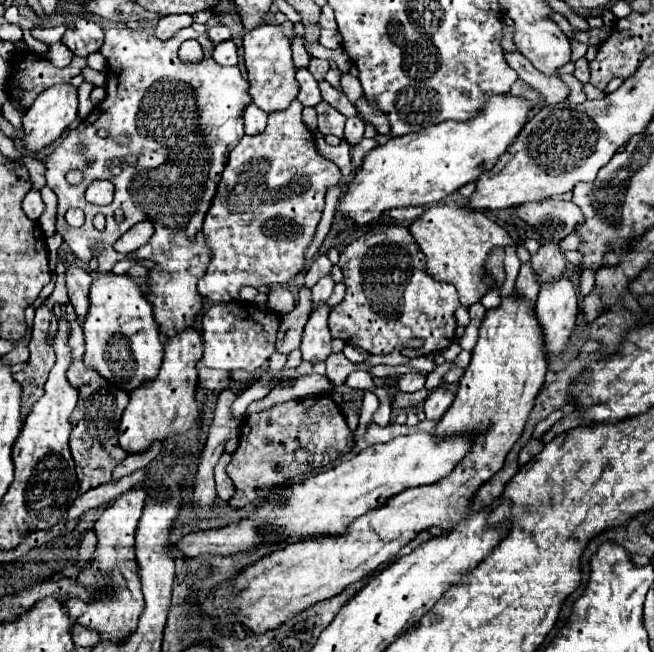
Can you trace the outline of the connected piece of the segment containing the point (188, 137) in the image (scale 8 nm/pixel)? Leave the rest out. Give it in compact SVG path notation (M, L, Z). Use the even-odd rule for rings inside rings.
M112 28L106 30L106 40L104 46L100 50L104 54L104 58L108 60L108 68L106 68L106 98L104 102L100 102L88 118L84 118L80 122L78 128L70 130L68 136L62 140L62 144L46 158L46 180L48 186L56 192L58 196L58 224L56 224L56 232L62 234L64 242L70 246L72 254L82 260L84 264L88 264L94 256L94 248L100 244L100 252L98 252L98 270L100 272L108 272L112 268L112 262L116 262L118 252L114 252L112 246L124 232L128 232L134 224L138 222L152 222L154 226L154 234L152 238L140 246L132 256L138 258L146 258L150 262L154 262L156 266L150 268L148 272L148 292L146 292L146 300L150 300L152 308L154 308L154 320L160 328L160 334L166 338L176 336L178 332L182 332L184 328L194 326L196 316L202 310L202 296L196 290L198 280L206 274L206 268L212 260L212 250L206 244L206 236L202 234L202 224L204 224L204 216L212 204L212 198L216 194L216 186L220 182L224 164L228 160L228 152L242 140L244 136L244 110L246 106L252 102L248 96L248 82L242 78L238 66L226 68L214 62L212 58L212 42L208 40L208 34L198 34L194 32L194 28L184 28L182 32L178 32L178 36L174 36L174 40L162 42L158 38L154 38L150 32L144 30L130 30L130 28ZM194 38L194 40L202 40L202 48L204 48L204 60L200 64L182 64L178 60L178 48L184 40ZM106 128L110 132L110 138L100 138L98 130ZM120 136L128 136L130 140L126 140L124 144L120 144ZM132 154L136 158L134 164L126 166L126 156ZM88 158L96 158L96 162L92 166L86 164ZM68 170L80 170L84 174L84 180L76 186L66 182L66 172ZM92 180L110 180L116 190L114 190L114 200L108 206L92 206L86 202L84 192L88 188L88 184ZM68 208L82 208L86 212L86 222L80 228L72 228L66 224L64 214ZM120 210L122 220L116 220L116 212ZM96 212L102 212L106 216L106 230L104 232L96 232L92 218L96 216Z

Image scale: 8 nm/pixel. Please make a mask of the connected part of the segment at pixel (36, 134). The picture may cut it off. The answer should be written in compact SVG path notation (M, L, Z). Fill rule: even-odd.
M70 84L48 88L34 100L22 118L22 144L28 152L38 154L62 136L68 124L78 116L78 94Z

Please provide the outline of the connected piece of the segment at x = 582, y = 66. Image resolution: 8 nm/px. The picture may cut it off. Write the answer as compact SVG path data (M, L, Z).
M580 58L578 62L574 62L574 66L576 66L576 70L574 70L574 76L582 82L582 84L586 84L588 80L590 80L590 68L588 68L588 62L586 62L586 58Z

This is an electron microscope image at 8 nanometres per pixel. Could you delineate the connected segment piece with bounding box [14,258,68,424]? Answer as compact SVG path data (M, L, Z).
M62 258L58 260L58 266L56 266L56 288L52 292L52 296L36 310L36 318L34 318L34 330L32 330L32 340L28 344L30 348L30 360L28 360L28 366L24 370L20 370L18 374L14 374L14 378L22 384L22 406L20 406L20 412L22 412L22 424L26 422L26 416L32 412L32 406L34 402L44 394L44 382L48 378L48 372L50 368L54 366L56 362L56 354L54 354L54 348L52 344L46 342L46 336L48 336L48 328L50 328L50 318L54 314L54 308L56 306L66 306L68 304L68 290L66 290L66 270L68 270L68 264L62 262Z

